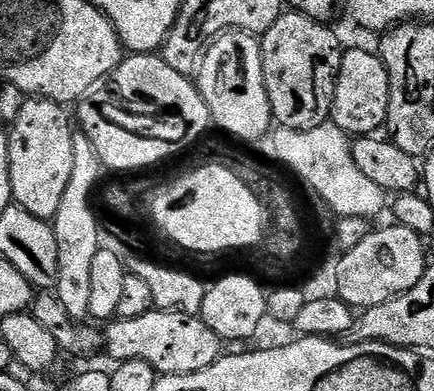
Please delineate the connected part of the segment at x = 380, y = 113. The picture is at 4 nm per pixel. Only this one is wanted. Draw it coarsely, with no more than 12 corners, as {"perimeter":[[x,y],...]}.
{"perimeter":[[349,47],[331,123],[352,138],[387,125],[390,82],[375,51]]}

